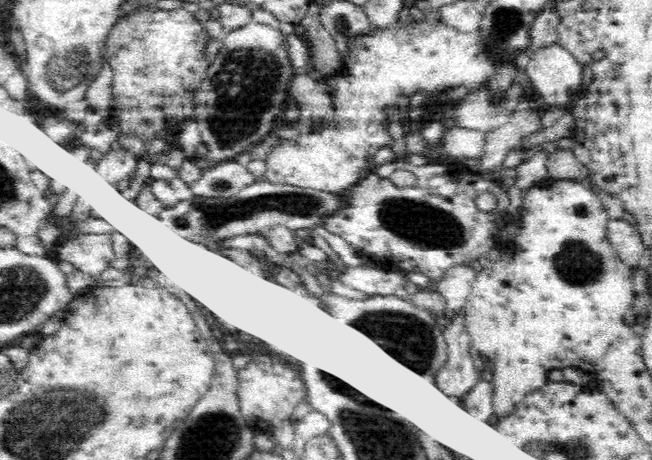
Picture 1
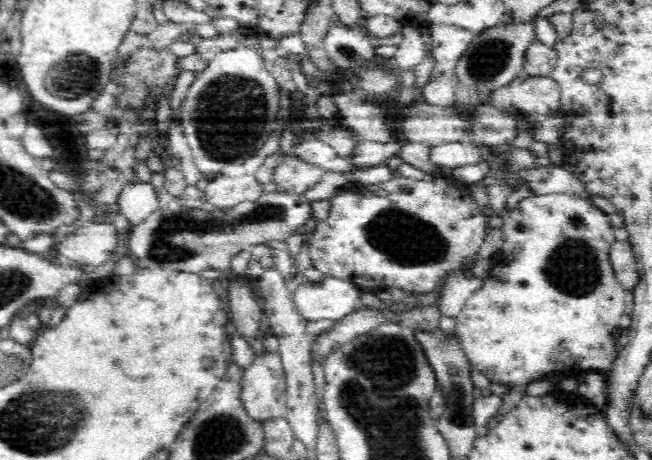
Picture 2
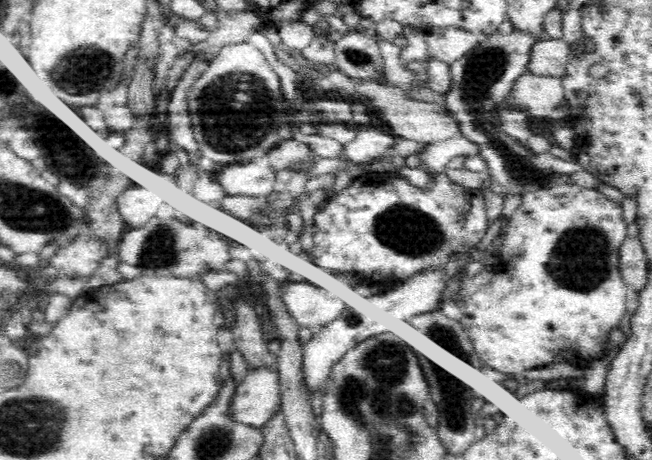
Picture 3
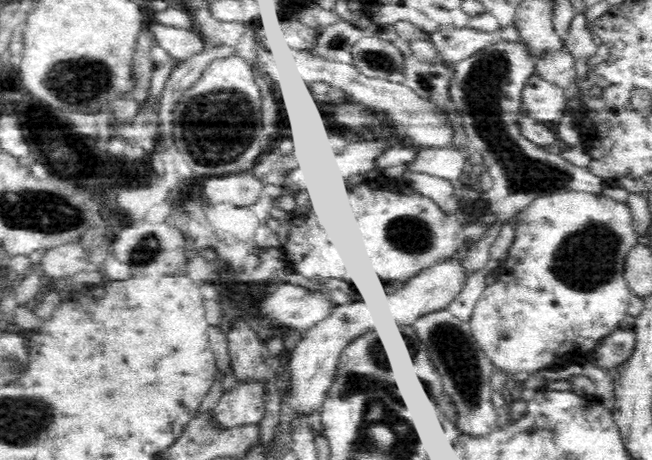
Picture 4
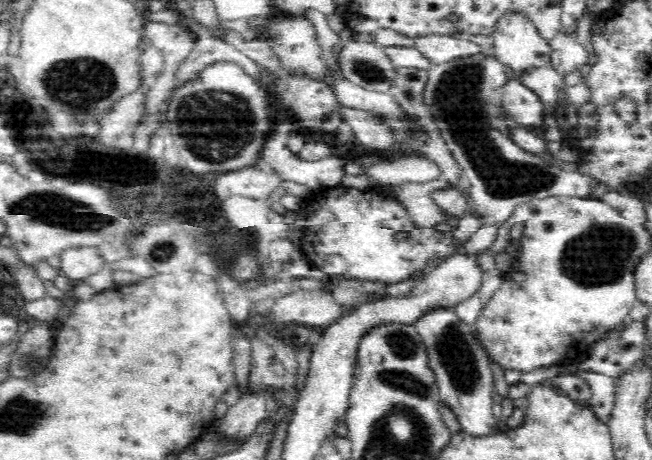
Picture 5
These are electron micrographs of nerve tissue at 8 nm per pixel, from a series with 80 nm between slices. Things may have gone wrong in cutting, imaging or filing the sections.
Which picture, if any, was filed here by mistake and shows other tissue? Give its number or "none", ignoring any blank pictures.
none

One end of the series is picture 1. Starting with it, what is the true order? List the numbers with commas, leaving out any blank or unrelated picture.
1, 2, 3, 4, 5

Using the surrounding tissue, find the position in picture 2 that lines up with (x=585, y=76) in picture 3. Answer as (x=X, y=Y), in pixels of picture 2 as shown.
(x=580, y=83)

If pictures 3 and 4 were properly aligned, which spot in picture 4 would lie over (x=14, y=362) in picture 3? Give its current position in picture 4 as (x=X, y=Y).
(x=10, y=358)

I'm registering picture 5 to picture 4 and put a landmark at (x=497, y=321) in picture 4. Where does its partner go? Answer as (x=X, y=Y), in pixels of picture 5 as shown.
(x=499, y=323)

